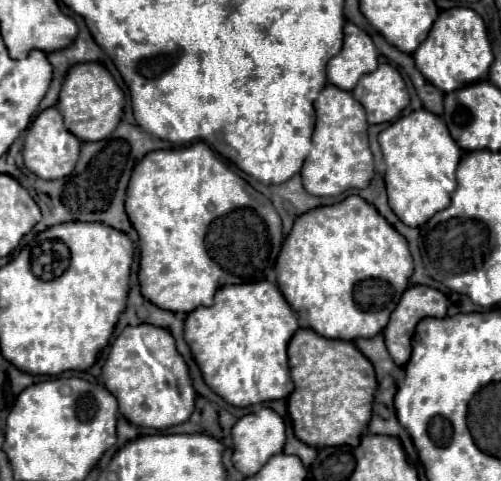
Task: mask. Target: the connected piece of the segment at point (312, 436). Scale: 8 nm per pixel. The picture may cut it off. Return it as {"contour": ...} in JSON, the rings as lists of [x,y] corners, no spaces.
{"contour":[[[299,329],[289,343],[289,367],[295,383],[295,391],[289,395],[289,415],[293,419],[295,437],[311,447],[337,447],[349,445],[357,447],[361,435],[365,433],[371,415],[373,415],[373,393],[377,387],[375,371],[369,359],[347,341],[339,339],[323,339],[311,329]]]}

